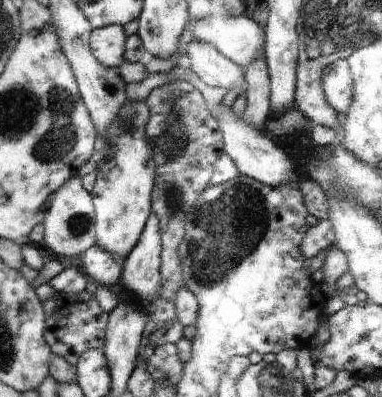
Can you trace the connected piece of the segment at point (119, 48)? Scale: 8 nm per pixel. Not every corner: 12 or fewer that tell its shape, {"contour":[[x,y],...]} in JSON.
{"contour":[[122,26],[94,29],[91,47],[103,66],[125,60]]}

